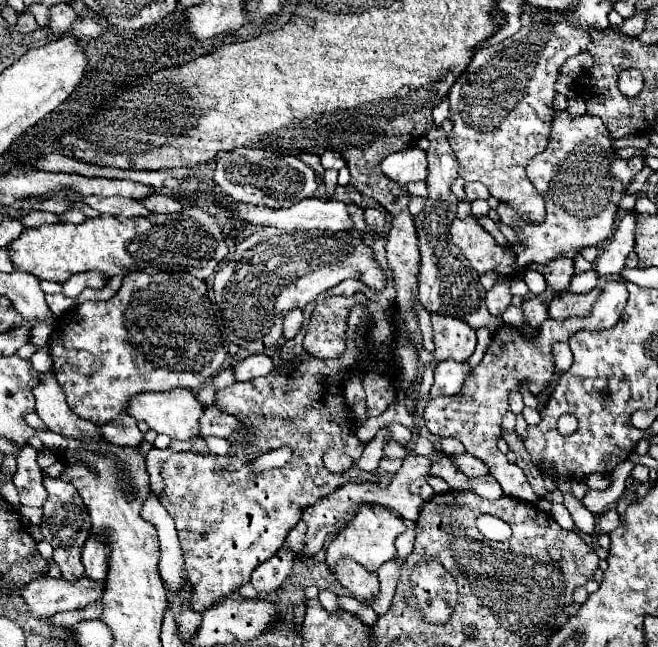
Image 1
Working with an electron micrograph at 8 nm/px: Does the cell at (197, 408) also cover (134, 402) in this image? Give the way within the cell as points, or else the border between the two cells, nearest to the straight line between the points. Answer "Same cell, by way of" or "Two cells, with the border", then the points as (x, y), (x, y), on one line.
Same cell, by way of (165, 407)

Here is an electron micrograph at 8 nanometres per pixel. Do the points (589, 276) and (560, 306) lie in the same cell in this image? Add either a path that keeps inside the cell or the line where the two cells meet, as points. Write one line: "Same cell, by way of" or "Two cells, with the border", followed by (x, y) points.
Two cells, with the border (568, 292), (571, 292), (572, 294), (590, 293), (597, 286), (600, 277)

